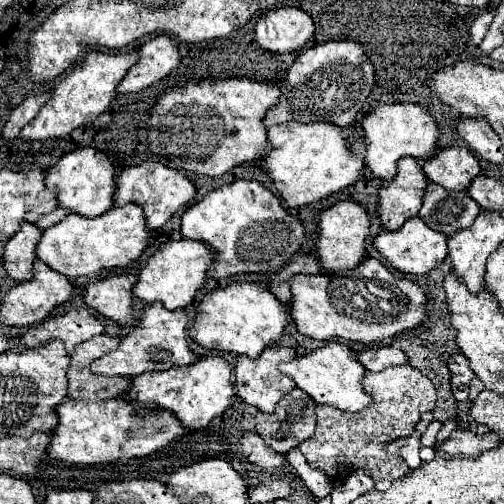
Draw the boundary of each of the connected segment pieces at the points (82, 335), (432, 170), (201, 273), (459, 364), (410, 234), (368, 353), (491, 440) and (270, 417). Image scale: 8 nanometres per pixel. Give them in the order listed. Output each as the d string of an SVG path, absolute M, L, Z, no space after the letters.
M70 309L62 315L50 315L40 325L30 327L24 333L24 343L30 349L38 349L52 339L62 339L68 355L72 355L76 345L104 331L104 323L96 315L90 315L88 309Z
M466 147L442 149L422 165L426 177L450 191L466 191L468 185L482 175L480 161Z
M180 239L180 241L164 243L142 267L138 283L134 285L134 295L146 303L160 301L166 309L182 309L190 305L194 295L204 287L208 269L214 263L214 259L216 253L208 249L206 243L200 241Z
M456 353L448 361L450 367L450 379L452 379L452 393L458 401L466 401L470 393L470 379L474 377L474 371L470 369L468 359L462 353Z
M414 217L414 219L408 219L398 231L382 231L374 239L374 247L388 259L388 263L394 269L410 275L424 275L446 259L446 241L448 241L448 235L430 229L420 217Z
M378 345L378 347L370 347L370 349L362 351L358 355L358 361L368 371L382 371L382 369L392 367L392 365L408 365L406 355L400 349L388 347L388 345Z
M452 431L452 435L444 441L438 453L446 457L454 457L454 455L476 457L484 449L492 449L494 445L500 445L500 443L502 443L502 437L498 437L496 433L474 435L470 431Z
M294 387L276 405L274 413L256 415L256 433L278 453L296 449L302 441L314 435L316 429L316 403Z

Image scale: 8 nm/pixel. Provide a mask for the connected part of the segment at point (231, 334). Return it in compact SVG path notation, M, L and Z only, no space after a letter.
M232 283L214 289L202 299L196 321L190 327L190 337L206 349L258 357L270 343L280 341L288 321L290 309L286 303L280 303L270 289L264 289L258 283Z

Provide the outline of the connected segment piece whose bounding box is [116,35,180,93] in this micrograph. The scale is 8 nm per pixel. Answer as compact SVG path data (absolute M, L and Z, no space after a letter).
M168 35L154 37L138 47L138 63L128 69L116 87L116 93L138 93L148 85L154 85L180 65L180 53L176 41Z

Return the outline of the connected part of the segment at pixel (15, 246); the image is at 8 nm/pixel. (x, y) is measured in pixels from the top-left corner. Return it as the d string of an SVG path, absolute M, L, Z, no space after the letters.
M26 223L6 244L3 266L12 279L30 281L34 277L36 245L42 239L42 233L44 231L34 223Z

